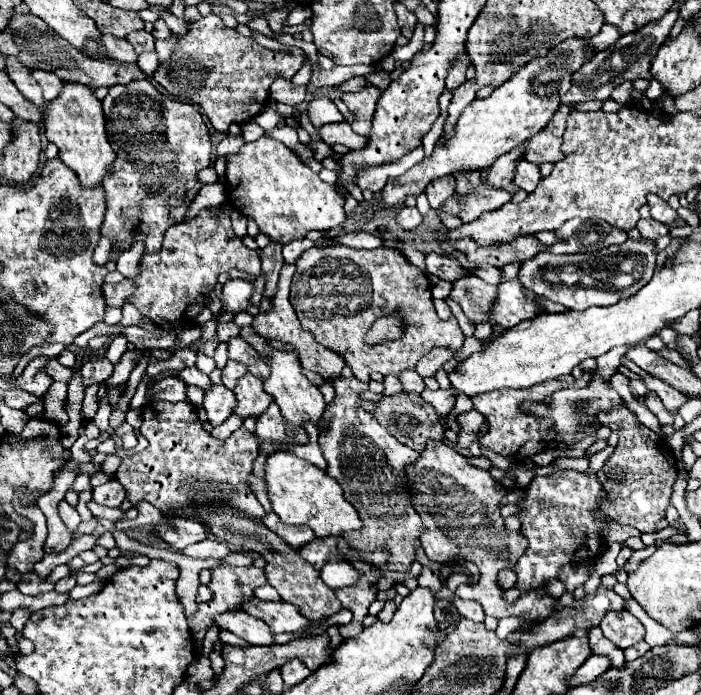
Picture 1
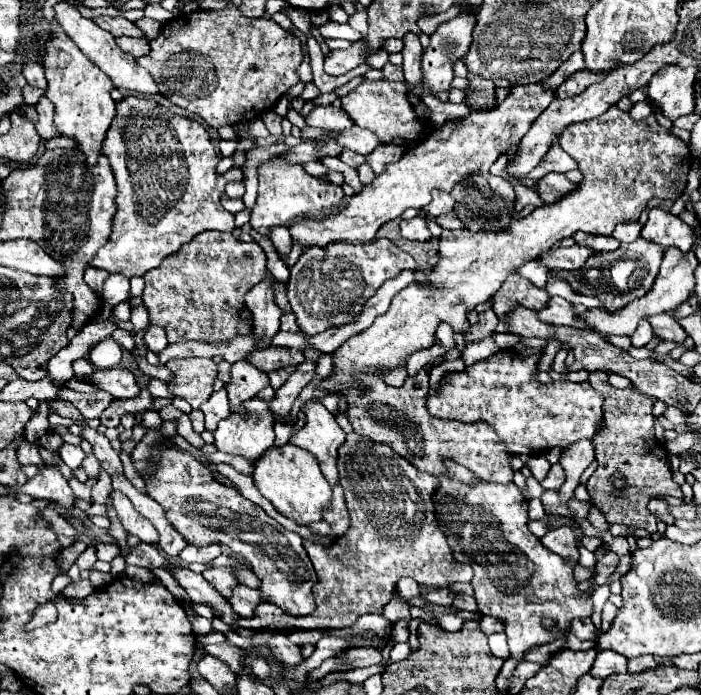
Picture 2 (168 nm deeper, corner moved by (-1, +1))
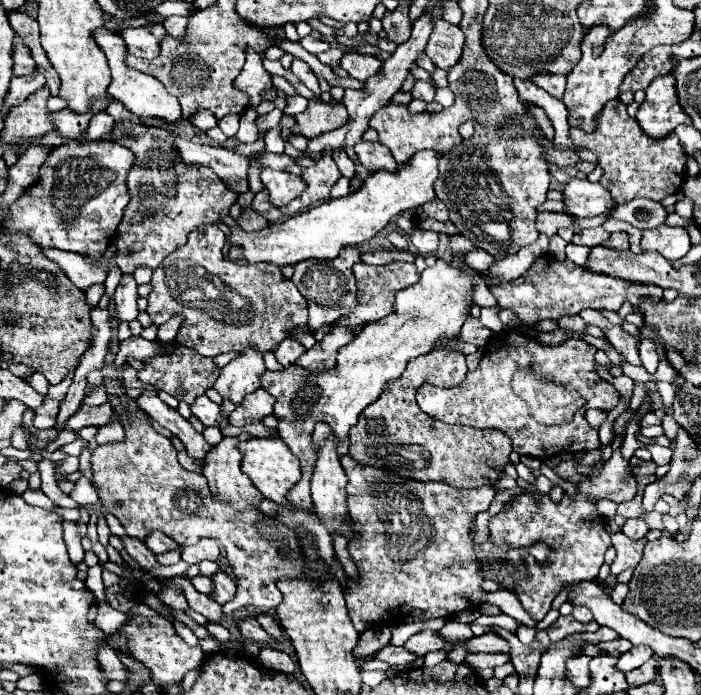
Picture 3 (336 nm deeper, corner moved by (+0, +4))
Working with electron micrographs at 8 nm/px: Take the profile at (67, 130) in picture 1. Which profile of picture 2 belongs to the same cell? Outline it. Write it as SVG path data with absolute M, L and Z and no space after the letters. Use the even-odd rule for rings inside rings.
M53 20L49 28L49 40L45 44L45 78L49 82L47 86L47 98L55 106L55 126L61 130L63 136L71 136L79 140L79 150L85 152L87 162L95 164L99 158L101 142L105 140L105 134L109 130L109 124L115 116L115 102L111 98L113 82L109 82L109 76L101 72L81 50L77 50L77 44L73 44L71 38L63 32L63 28Z

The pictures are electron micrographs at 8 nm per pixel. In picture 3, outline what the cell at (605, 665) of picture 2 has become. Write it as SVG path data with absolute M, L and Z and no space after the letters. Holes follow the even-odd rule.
M632 647L630 651L626 651L626 653L622 653L622 655L618 657L616 667L618 667L622 673L628 673L628 671L640 667L642 663L646 663L650 657L652 657L652 649L648 649L648 647Z

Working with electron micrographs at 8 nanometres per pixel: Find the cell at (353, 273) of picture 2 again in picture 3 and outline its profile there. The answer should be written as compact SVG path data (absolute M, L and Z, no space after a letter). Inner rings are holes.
M344 247L336 259L328 259L320 263L308 259L304 263L294 265L292 281L308 301L308 327L312 331L318 331L322 325L334 325L340 317L348 315L348 311L356 309L358 285L356 285L356 277L352 275L352 265L362 261L360 255L362 253L358 247Z

